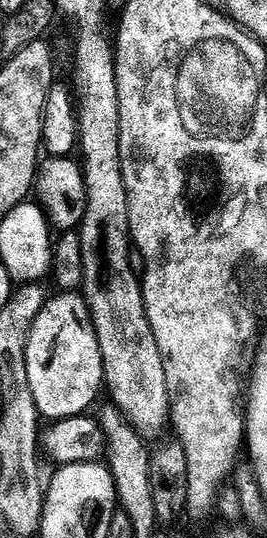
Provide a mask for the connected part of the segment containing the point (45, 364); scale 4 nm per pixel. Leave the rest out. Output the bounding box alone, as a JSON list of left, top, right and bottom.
[26,292,105,423]

